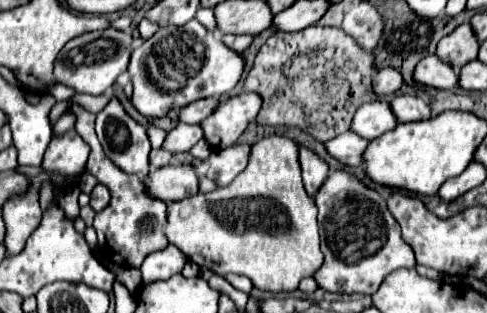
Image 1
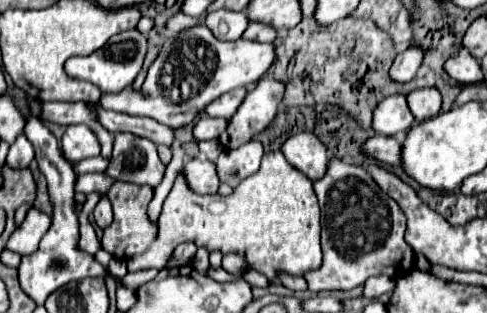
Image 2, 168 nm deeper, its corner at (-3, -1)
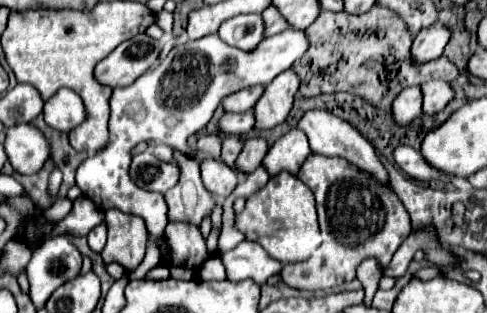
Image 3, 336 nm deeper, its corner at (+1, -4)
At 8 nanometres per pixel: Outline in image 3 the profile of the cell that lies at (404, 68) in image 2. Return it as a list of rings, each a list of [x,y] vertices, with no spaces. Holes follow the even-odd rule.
[[[433,24],[421,30],[413,38],[413,46],[411,46],[413,64],[427,64],[431,60],[437,60],[443,54],[447,42],[449,42],[449,30],[441,24]]]

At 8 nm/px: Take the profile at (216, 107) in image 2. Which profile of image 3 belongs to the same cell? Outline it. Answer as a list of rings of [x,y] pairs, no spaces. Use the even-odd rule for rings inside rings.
[[[251,86],[251,88],[239,90],[235,94],[229,94],[221,106],[225,112],[247,112],[255,106],[255,102],[259,100],[261,94],[263,94],[263,86]]]

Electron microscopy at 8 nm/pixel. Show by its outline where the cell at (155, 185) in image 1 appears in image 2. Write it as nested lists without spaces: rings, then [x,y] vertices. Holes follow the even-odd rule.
[[[191,159],[185,163],[185,177],[189,181],[189,187],[197,193],[217,193],[219,189],[219,177],[217,177],[217,167],[211,161],[203,159]]]

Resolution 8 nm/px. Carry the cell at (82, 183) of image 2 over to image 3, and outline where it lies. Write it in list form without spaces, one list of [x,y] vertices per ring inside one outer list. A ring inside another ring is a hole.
[[[293,28],[265,38],[257,48],[253,48],[253,52],[241,52],[241,48],[223,44],[217,34],[175,44],[157,68],[139,76],[139,80],[131,86],[113,90],[109,100],[111,142],[97,154],[89,156],[77,168],[77,186],[101,210],[117,208],[121,212],[141,216],[147,224],[149,234],[153,238],[165,240],[163,232],[167,226],[167,206],[163,194],[145,192],[131,182],[129,150],[145,140],[161,140],[167,146],[191,152],[187,148],[187,138],[199,132],[211,120],[213,112],[227,94],[257,84],[269,84],[277,74],[289,70],[291,64],[305,54],[307,46],[309,42],[305,38],[305,32]]]

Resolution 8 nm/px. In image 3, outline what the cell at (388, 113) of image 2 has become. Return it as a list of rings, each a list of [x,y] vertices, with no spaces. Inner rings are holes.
[[[405,88],[391,104],[391,118],[397,126],[407,126],[415,116],[421,114],[421,88]]]

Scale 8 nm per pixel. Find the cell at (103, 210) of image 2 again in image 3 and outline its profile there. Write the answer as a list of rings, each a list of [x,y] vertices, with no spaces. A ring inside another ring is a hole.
[[[105,222],[97,224],[97,228],[93,228],[93,232],[89,232],[87,238],[89,238],[89,246],[91,246],[91,250],[101,252],[103,246],[105,246],[105,238],[107,238],[107,224],[105,224]]]

